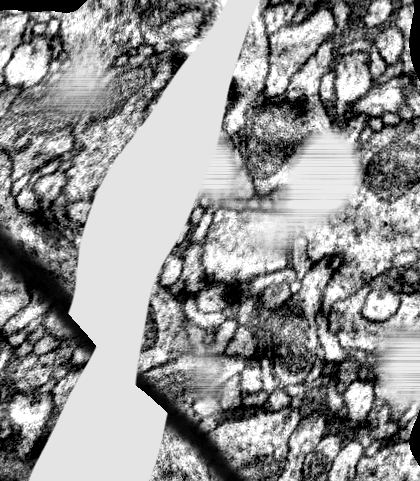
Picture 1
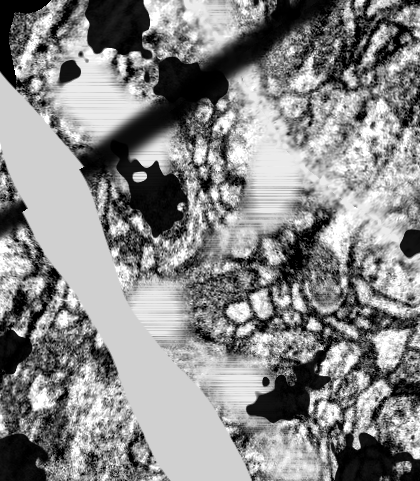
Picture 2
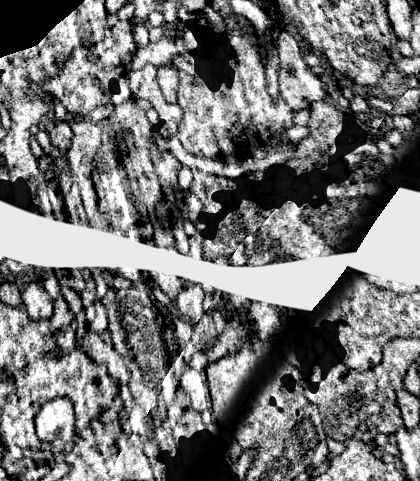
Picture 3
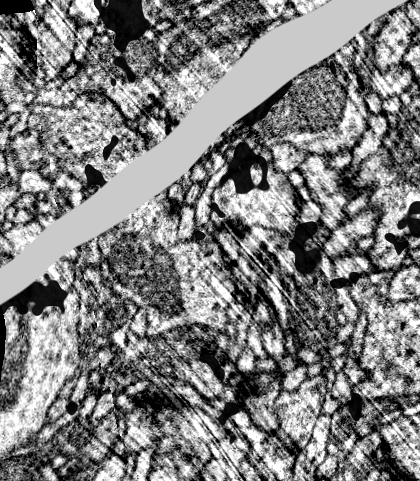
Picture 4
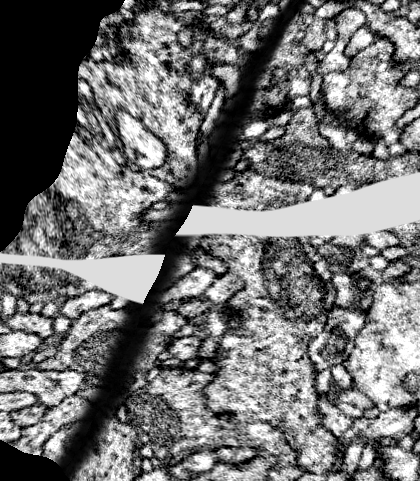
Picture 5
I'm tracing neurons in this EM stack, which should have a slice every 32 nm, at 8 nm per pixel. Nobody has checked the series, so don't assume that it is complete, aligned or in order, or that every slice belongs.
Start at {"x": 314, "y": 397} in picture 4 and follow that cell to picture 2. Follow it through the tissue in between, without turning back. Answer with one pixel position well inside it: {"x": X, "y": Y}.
{"x": 278, "y": 365}

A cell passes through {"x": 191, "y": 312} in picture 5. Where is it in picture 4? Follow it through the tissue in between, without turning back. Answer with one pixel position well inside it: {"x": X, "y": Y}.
{"x": 193, "y": 194}

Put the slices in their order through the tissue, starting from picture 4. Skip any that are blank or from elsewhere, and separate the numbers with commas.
4, 5, 3, 1, 2

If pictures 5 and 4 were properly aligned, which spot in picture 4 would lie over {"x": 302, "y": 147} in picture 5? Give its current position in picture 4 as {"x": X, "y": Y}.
{"x": 188, "y": 360}

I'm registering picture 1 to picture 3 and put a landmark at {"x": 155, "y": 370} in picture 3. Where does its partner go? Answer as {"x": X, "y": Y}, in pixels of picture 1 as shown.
{"x": 293, "y": 306}

